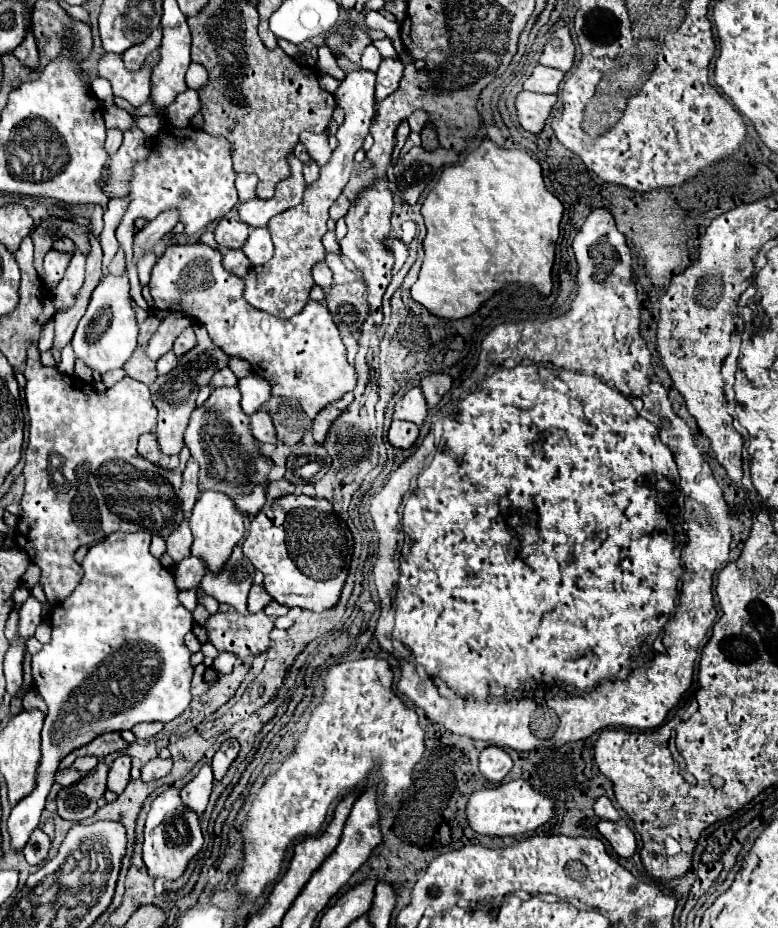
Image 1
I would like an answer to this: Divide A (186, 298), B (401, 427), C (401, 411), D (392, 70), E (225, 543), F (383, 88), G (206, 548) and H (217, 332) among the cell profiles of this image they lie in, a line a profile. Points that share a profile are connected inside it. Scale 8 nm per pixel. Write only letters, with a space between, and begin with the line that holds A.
A H
B
C
D F
E G

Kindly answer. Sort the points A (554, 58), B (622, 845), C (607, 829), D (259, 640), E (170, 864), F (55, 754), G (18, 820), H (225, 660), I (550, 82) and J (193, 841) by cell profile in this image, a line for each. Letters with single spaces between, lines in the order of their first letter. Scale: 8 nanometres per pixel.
A
B C
D
E J
F G
H
I

